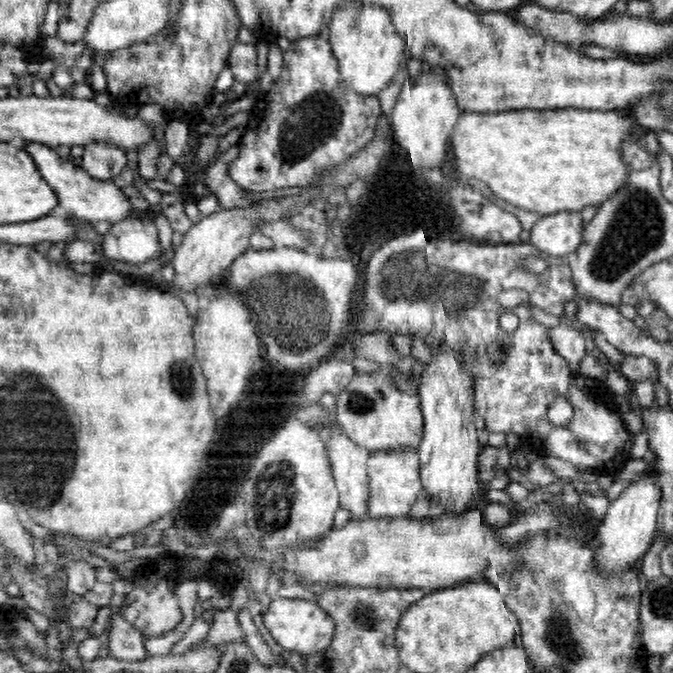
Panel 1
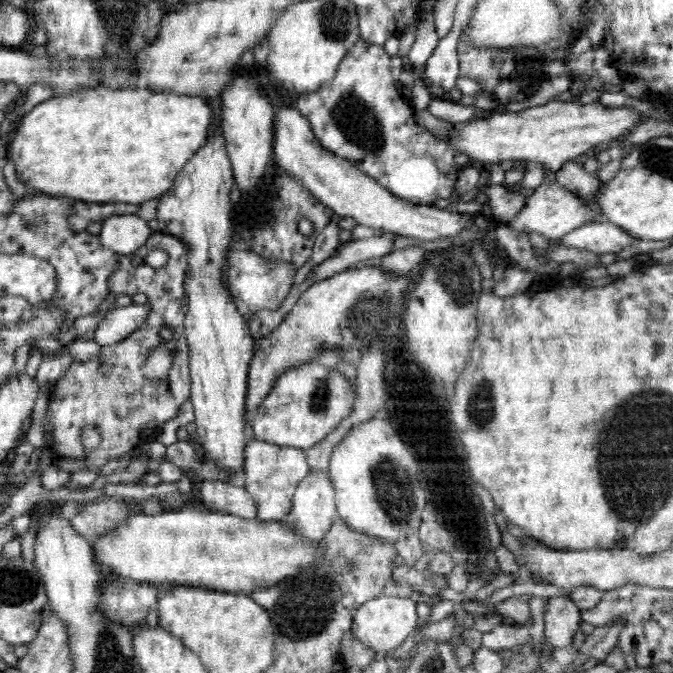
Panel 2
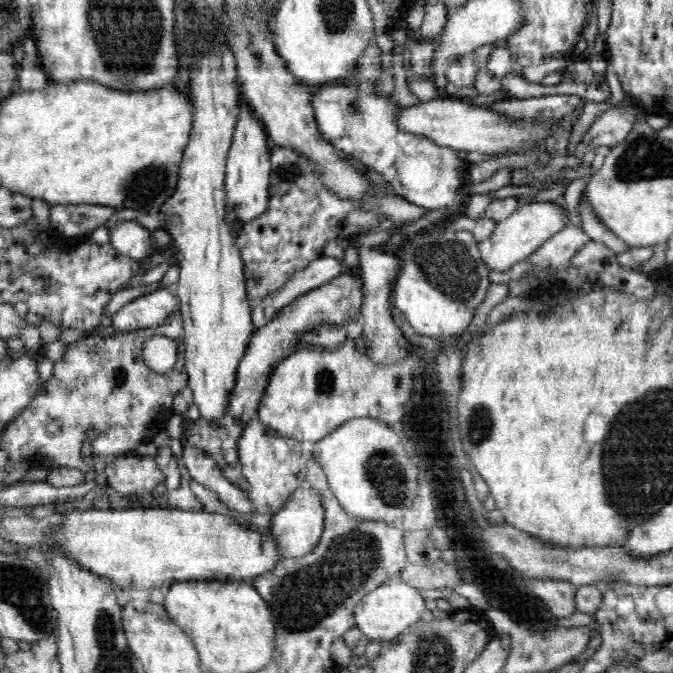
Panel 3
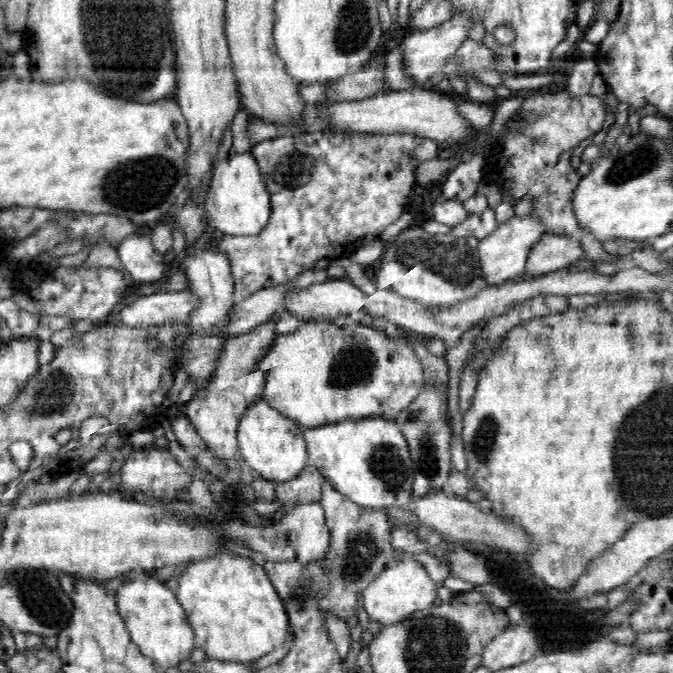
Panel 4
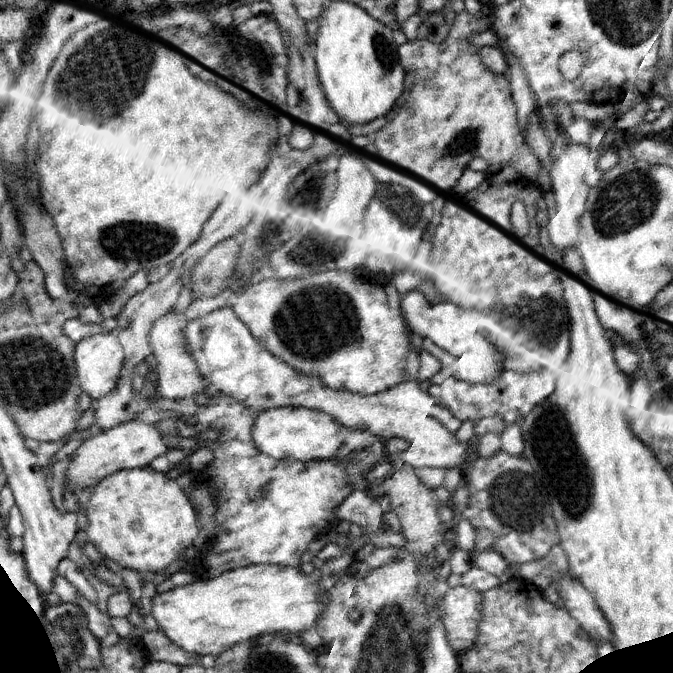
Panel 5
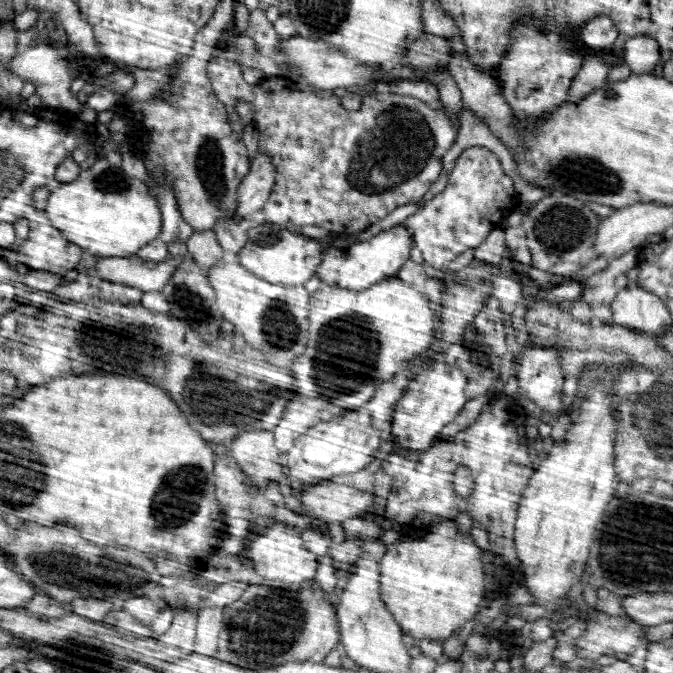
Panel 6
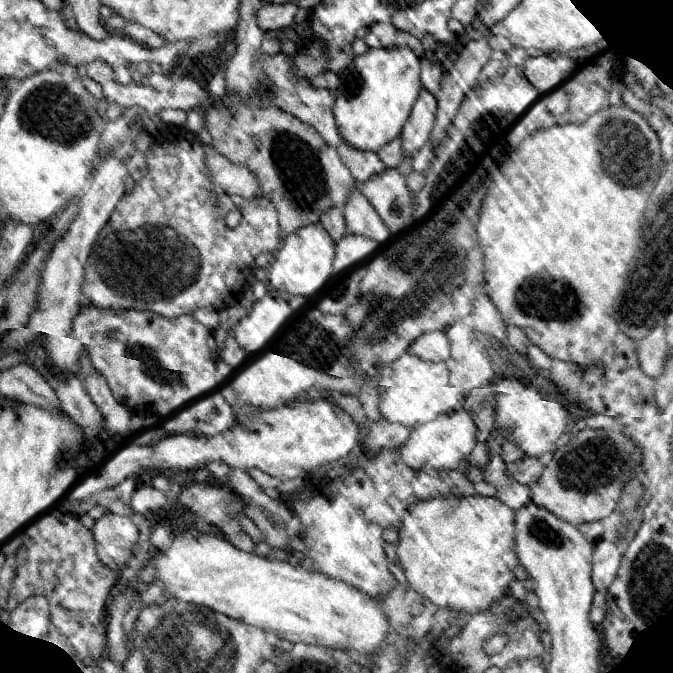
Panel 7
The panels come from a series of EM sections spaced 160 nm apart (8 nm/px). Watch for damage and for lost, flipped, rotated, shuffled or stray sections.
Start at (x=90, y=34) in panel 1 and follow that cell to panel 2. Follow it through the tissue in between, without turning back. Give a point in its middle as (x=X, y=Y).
(x=522, y=15)

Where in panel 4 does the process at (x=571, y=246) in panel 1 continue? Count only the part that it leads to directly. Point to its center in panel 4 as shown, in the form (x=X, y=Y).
(x=145, y=265)

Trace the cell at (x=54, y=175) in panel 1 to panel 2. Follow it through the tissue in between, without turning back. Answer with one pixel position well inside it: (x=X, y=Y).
(x=553, y=210)

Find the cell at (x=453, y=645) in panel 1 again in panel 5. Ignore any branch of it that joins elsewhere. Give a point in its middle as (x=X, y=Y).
(x=141, y=518)

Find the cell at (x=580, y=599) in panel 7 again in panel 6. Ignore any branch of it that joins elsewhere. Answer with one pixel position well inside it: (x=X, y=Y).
(x=370, y=637)

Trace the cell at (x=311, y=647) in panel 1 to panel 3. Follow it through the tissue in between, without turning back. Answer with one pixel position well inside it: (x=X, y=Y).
(x=383, y=613)

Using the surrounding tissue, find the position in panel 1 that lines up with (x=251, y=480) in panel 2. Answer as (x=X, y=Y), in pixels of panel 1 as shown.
(x=420, y=472)

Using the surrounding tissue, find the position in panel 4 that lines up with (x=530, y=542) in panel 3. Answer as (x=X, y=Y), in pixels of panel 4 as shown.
(x=537, y=538)

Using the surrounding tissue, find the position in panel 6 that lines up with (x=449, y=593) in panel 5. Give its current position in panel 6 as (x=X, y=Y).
(x=619, y=331)

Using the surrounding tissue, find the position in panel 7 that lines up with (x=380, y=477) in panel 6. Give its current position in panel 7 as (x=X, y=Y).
(x=419, y=450)

